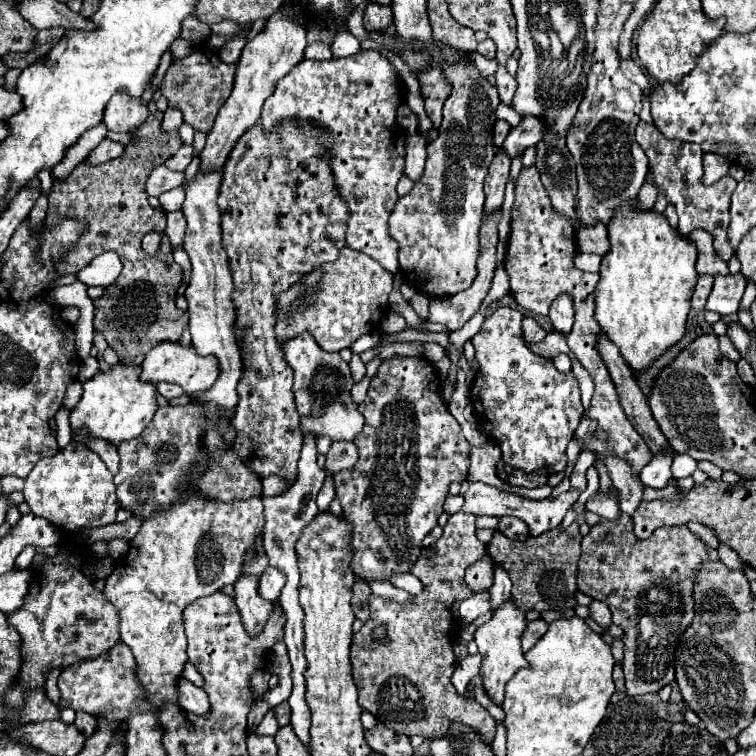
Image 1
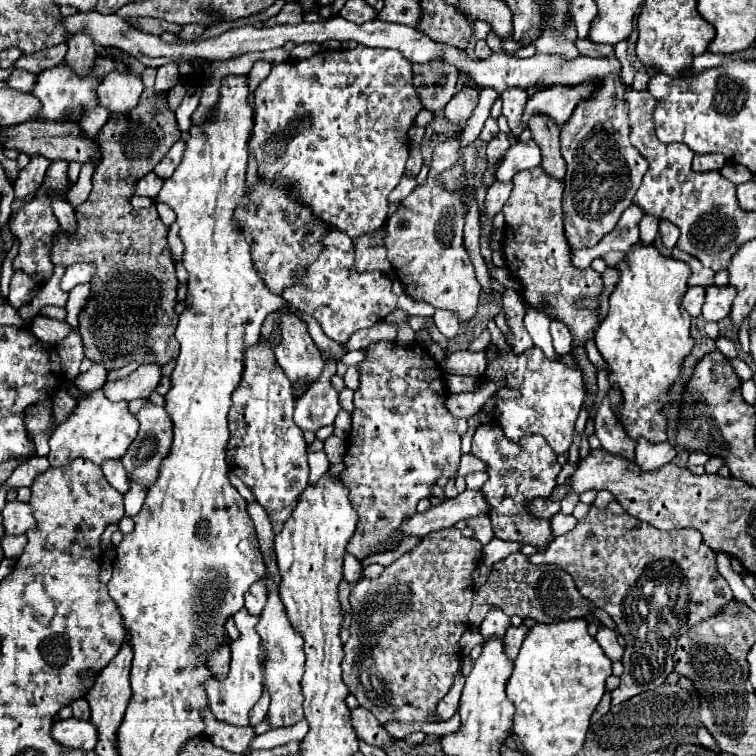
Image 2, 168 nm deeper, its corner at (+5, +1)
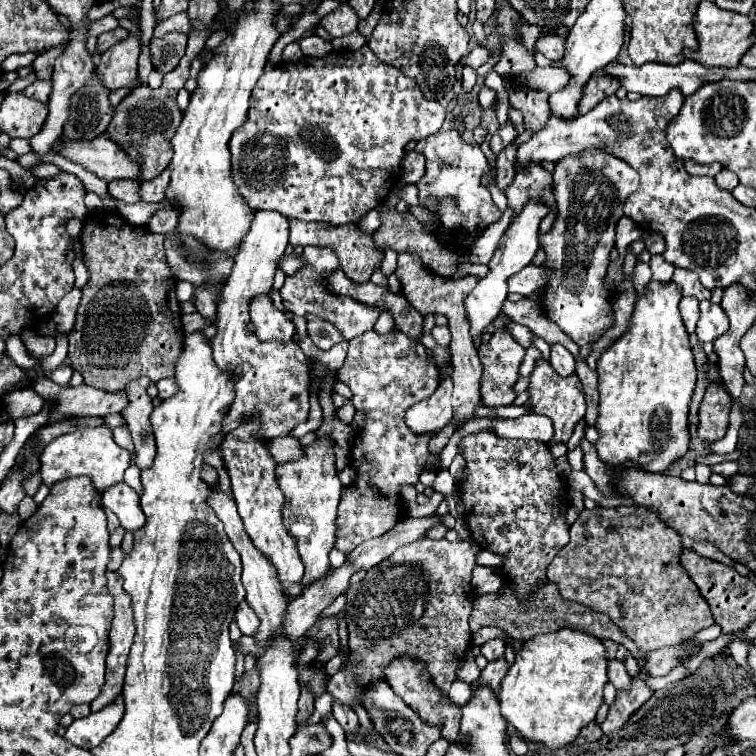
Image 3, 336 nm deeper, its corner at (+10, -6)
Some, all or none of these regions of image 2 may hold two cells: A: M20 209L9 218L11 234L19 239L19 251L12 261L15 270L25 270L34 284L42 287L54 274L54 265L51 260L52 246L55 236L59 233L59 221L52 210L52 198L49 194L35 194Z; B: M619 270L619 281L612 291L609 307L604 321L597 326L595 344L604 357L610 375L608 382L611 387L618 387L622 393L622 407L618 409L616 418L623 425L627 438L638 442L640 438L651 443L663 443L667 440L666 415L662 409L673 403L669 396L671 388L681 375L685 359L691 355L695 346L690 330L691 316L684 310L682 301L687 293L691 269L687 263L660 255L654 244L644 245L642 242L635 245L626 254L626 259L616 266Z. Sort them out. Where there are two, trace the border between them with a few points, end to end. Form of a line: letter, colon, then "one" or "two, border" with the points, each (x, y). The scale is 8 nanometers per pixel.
A: one
B: one

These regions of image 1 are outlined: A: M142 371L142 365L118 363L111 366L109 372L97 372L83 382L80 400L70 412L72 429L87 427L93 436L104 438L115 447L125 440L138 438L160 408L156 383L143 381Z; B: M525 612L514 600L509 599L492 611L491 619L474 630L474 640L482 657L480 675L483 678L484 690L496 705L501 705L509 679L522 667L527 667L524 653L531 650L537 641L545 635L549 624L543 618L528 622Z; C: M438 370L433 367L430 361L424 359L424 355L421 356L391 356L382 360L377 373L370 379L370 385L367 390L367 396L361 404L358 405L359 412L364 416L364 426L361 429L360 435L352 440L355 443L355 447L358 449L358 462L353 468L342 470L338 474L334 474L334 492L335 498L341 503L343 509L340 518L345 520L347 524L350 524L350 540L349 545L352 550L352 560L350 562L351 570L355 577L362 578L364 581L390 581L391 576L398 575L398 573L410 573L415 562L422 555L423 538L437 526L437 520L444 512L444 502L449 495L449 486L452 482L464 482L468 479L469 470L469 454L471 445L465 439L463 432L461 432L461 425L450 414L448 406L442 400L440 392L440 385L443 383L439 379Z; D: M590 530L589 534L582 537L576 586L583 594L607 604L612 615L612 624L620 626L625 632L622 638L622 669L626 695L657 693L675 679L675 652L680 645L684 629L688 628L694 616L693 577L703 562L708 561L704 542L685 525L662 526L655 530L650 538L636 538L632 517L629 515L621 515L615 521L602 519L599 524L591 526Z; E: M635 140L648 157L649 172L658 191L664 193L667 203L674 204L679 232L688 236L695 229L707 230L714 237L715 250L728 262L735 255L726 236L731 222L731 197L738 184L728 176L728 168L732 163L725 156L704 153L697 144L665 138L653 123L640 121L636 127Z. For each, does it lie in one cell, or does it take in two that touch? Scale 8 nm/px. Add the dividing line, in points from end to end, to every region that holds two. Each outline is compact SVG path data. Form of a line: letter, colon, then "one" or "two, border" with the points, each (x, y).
A: one
B: two, border (528, 622), (521, 636), (521, 649), (524, 652)
C: one
D: one
E: two, border (704, 153), (701, 163), (702, 174), (699, 179), (704, 186), (709, 186), (727, 175)

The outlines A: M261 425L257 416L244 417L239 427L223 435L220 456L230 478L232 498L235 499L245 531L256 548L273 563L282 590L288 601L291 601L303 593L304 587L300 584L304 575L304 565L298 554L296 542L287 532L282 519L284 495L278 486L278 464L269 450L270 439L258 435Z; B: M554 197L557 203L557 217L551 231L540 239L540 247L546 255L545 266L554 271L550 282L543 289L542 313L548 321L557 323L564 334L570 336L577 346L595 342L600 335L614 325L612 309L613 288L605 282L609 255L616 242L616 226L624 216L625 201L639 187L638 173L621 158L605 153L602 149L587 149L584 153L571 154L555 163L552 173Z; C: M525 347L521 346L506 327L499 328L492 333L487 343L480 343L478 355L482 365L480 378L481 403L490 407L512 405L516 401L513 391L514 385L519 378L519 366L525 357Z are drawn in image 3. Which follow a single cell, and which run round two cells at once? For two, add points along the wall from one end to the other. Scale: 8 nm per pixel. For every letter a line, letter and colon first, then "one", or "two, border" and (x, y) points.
A: one
B: one
C: one

